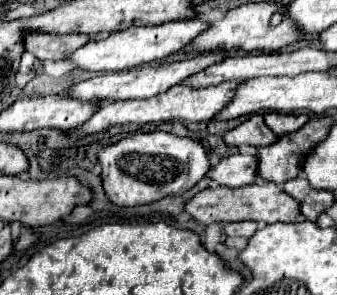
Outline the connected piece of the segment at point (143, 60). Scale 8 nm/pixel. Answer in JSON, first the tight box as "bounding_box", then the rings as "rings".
{"bounding_box":[69,18,207,72],"rings":[[[197,18],[193,20],[177,20],[161,26],[149,26],[149,28],[127,28],[123,32],[113,32],[111,36],[103,40],[89,40],[85,46],[75,50],[69,60],[77,66],[77,70],[91,72],[119,72],[119,70],[131,70],[135,66],[147,64],[147,62],[159,61],[173,52],[179,52],[193,40],[199,32],[203,32],[207,26],[201,24]]]}

